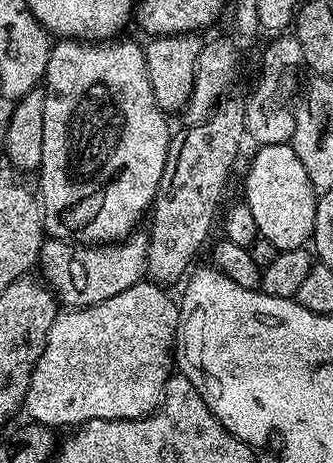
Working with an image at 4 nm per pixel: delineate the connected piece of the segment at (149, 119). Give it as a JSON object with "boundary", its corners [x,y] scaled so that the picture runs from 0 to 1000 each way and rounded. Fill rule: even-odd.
{"boundary":[[[186,84],[171,91],[150,108],[150,125],[144,127],[144,145],[138,147],[138,164],[132,168],[132,335],[126,337],[126,361],[120,380],[126,380],[126,408],[120,406],[120,441],[126,445],[126,492],[165,521],[204,521],[213,525],[351,525],[381,508],[405,501],[417,492],[414,475],[441,467],[444,454],[462,441],[462,423],[474,410],[480,395],[480,378],[492,378],[492,352],[505,335],[505,317],[511,315],[511,298],[517,294],[517,276],[498,263],[502,246],[468,222],[468,205],[456,205],[456,179],[444,179],[444,145],[438,143],[438,117],[423,95],[411,97],[402,89],[366,89],[369,84],[321,84],[291,93],[255,84]]]}

